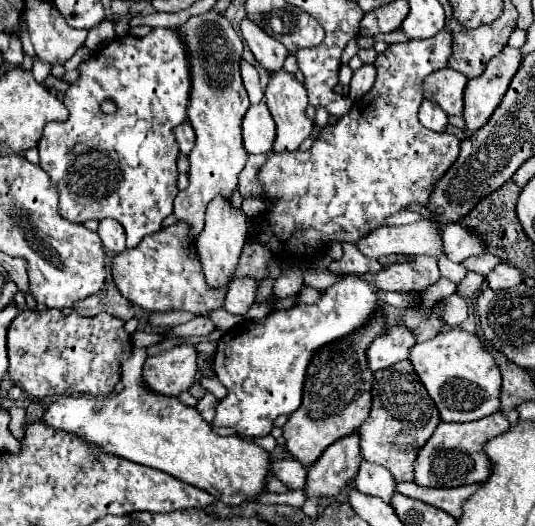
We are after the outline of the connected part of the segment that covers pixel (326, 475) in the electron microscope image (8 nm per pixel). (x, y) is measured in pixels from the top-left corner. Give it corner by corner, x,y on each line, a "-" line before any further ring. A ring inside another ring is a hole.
358,434
336,440
322,458
308,468
304,492
308,498
332,498
338,496
358,474
362,456
358,448

